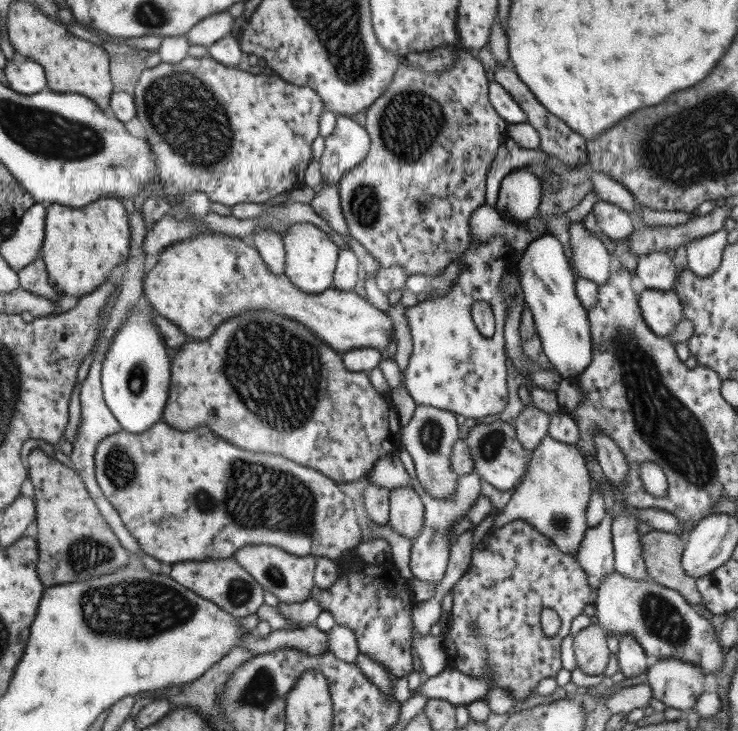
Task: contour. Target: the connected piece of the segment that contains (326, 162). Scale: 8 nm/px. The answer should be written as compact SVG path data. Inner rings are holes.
M336 116L333 132L327 135L323 140L323 154L318 162L320 164L319 172L321 181L335 184L344 172L357 166L367 154L369 148L369 137L363 126L359 126L346 116Z

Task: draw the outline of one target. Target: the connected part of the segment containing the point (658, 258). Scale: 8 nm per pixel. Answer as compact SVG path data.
M662 251L639 256L635 266L635 277L646 289L671 291L677 272L672 259Z

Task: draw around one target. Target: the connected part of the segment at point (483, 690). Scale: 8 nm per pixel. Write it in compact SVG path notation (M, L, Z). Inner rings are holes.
M447 665L441 672L428 677L412 694L425 694L429 699L441 699L452 705L467 705L480 700L493 688L491 676L471 678Z

